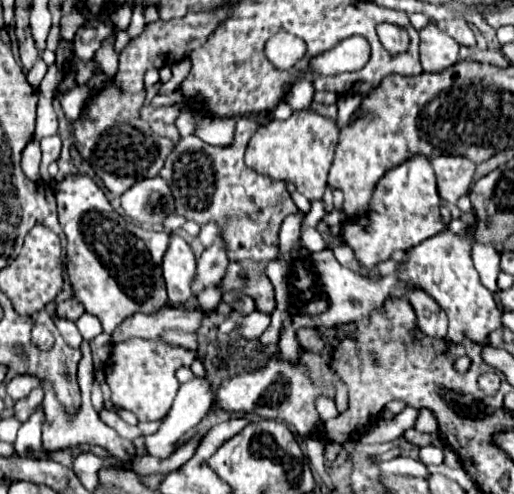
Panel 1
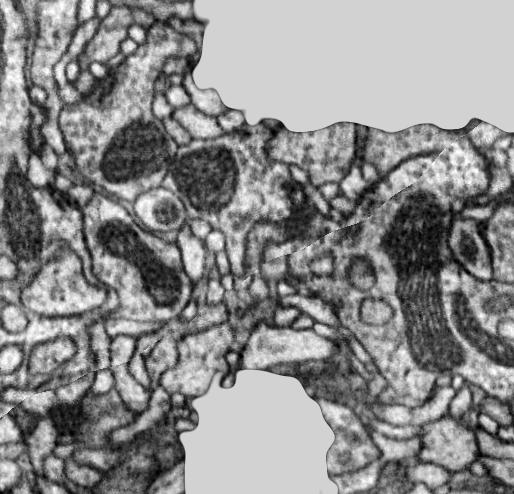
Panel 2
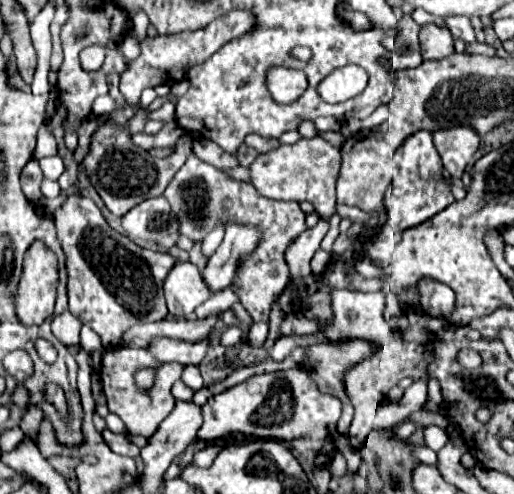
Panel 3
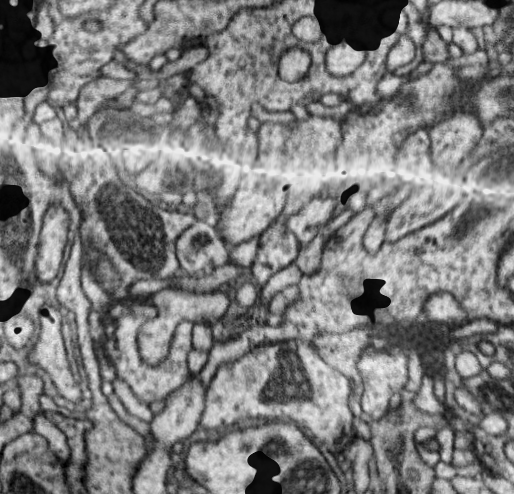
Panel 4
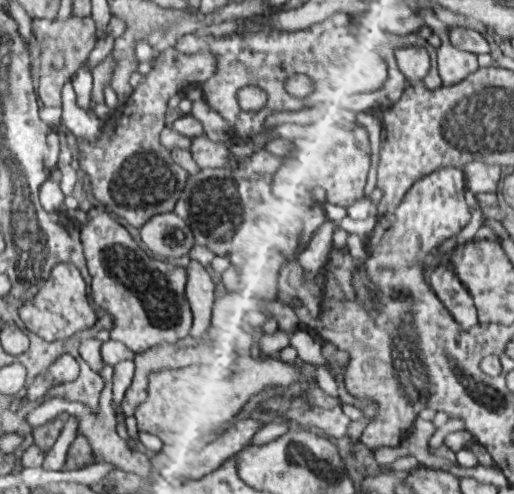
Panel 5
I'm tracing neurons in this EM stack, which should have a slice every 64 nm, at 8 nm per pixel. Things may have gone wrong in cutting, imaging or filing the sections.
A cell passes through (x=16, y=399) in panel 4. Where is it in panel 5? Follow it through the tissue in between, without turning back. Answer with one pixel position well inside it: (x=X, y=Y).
(x=34, y=457)

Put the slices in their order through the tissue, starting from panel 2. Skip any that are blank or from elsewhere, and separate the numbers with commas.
2, 5, 1, 3, 4

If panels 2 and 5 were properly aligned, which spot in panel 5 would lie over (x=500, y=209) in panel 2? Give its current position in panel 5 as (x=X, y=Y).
(x=485, y=249)

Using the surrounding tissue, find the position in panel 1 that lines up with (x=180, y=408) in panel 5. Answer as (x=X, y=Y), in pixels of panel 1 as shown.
(x=155, y=381)

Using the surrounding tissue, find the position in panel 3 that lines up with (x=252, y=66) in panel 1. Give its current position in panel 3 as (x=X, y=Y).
(x=251, y=89)

